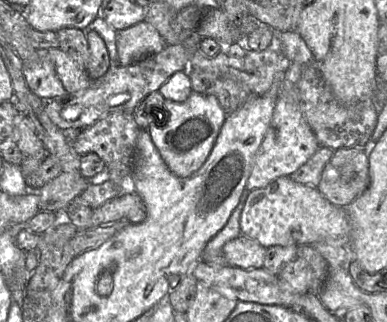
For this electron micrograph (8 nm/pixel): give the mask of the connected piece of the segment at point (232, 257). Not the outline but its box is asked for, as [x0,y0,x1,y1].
[222,234,266,269]

